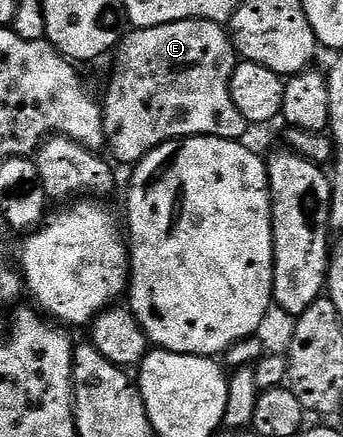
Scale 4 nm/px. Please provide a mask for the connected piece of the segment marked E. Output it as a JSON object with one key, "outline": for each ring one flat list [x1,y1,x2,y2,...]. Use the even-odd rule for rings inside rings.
{"outline":[[180,20,163,26,133,28,124,33,115,49,116,56,117,65,105,92,101,117,108,155,118,165,136,166,147,153,169,140,183,140,187,136,218,136,224,140,244,137,247,131,245,119,239,114,235,102,225,98,220,104,212,96,214,92,228,93,231,74,239,63,230,33,222,25,210,20],[203,74,209,76,205,85]]}

